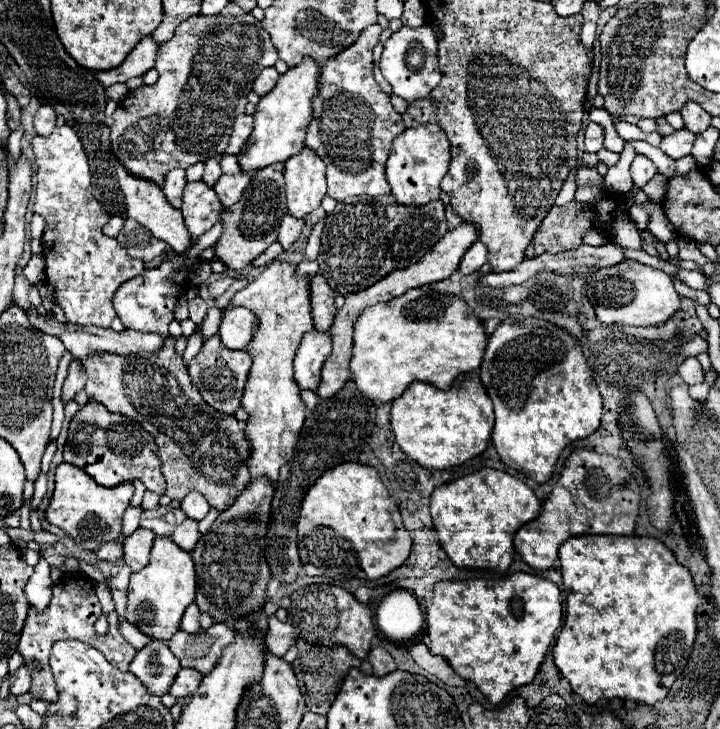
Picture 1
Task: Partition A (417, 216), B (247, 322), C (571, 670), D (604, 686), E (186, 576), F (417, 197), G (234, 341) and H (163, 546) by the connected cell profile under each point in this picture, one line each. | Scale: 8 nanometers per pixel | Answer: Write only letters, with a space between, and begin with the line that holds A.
A
B G
C D
E H
F

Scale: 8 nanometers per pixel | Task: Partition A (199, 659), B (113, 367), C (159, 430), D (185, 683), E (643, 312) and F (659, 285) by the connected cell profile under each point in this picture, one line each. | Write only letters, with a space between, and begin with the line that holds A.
A
B C
D
E F

